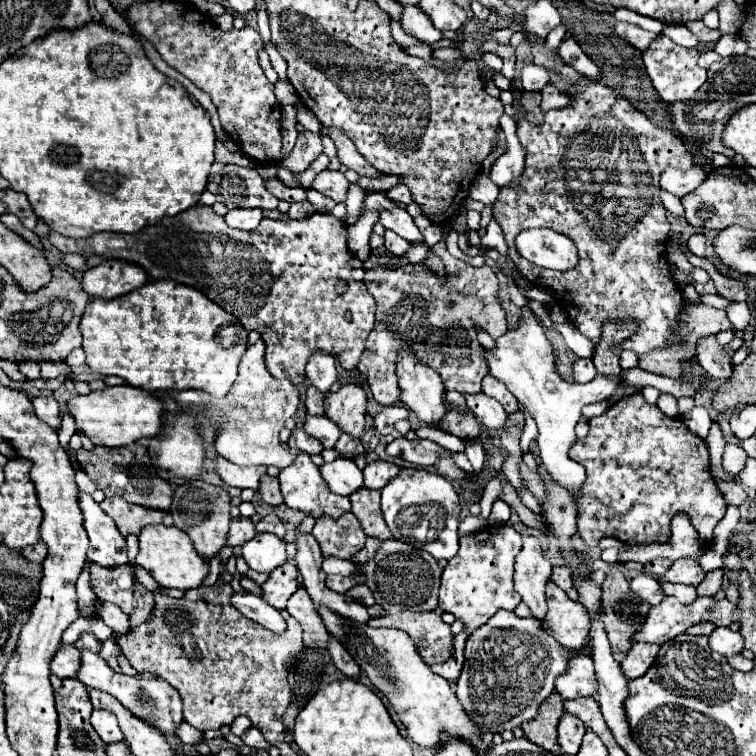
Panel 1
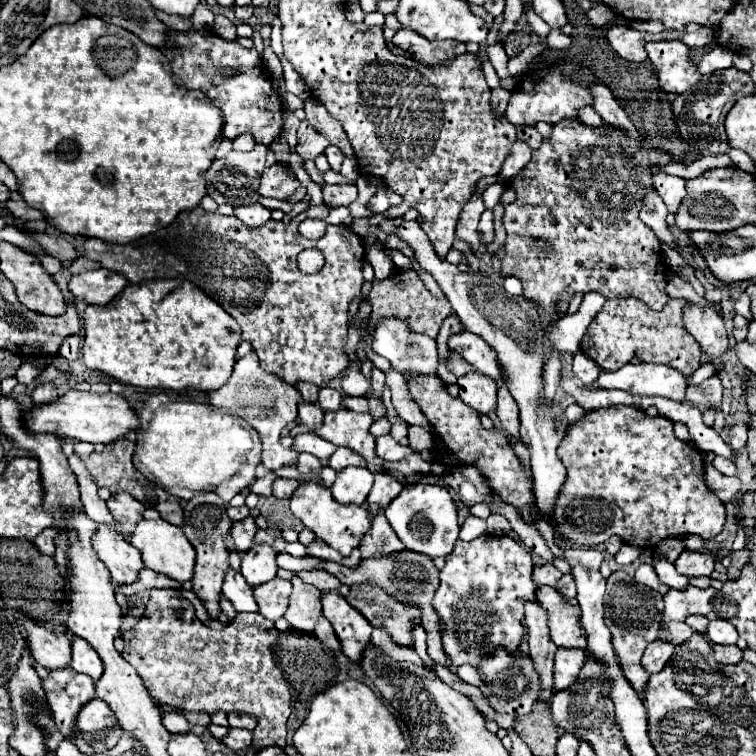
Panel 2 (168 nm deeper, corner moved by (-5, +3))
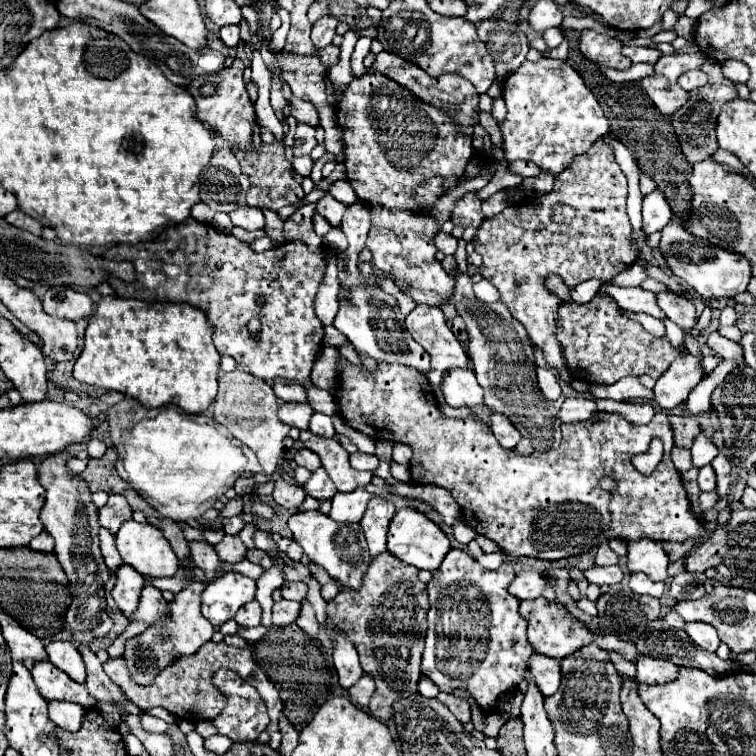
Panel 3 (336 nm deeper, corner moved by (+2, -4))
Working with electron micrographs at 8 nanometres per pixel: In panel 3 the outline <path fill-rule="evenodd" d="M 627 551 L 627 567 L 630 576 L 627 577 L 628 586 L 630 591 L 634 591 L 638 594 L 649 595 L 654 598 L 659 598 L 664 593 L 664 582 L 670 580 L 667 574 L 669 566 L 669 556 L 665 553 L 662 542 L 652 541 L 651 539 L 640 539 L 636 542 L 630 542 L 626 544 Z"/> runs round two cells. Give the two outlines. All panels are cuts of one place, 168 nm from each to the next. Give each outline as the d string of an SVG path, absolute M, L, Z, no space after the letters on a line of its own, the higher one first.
M640 539L626 544L627 567L629 572L643 572L651 581L667 582L669 556L665 553L662 542Z
M631 572L626 580L630 591L635 593L649 595L654 598L659 598L664 593L664 582L651 581L643 572Z

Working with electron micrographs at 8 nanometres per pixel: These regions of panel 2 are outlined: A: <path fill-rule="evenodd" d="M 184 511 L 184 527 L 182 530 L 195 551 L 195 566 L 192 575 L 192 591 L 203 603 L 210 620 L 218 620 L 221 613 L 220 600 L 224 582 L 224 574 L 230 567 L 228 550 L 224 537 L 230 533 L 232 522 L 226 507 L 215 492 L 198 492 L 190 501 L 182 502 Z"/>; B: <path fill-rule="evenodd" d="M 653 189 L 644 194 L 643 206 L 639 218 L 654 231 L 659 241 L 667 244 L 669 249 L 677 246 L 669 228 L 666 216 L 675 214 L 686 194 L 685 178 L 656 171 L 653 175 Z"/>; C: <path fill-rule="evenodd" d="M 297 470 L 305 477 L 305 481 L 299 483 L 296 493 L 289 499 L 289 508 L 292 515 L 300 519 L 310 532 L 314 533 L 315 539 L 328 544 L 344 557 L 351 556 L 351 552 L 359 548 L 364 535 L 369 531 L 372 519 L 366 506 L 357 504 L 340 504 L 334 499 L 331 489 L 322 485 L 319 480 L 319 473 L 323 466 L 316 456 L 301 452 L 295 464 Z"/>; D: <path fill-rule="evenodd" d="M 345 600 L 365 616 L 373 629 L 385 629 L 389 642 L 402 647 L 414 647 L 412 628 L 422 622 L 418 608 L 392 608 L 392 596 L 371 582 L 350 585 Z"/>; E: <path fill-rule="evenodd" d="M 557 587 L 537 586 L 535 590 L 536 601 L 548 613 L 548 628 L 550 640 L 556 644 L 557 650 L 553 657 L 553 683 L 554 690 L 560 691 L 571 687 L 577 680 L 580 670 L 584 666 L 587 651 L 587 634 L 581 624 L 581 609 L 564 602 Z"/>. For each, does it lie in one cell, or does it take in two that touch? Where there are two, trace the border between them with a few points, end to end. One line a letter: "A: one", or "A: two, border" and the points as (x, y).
A: one
B: two, border (653, 189), (656, 190), (658, 197), (667, 207), (668, 213)
C: one
D: one
E: two, border (557, 647), (578, 647), (585, 651)

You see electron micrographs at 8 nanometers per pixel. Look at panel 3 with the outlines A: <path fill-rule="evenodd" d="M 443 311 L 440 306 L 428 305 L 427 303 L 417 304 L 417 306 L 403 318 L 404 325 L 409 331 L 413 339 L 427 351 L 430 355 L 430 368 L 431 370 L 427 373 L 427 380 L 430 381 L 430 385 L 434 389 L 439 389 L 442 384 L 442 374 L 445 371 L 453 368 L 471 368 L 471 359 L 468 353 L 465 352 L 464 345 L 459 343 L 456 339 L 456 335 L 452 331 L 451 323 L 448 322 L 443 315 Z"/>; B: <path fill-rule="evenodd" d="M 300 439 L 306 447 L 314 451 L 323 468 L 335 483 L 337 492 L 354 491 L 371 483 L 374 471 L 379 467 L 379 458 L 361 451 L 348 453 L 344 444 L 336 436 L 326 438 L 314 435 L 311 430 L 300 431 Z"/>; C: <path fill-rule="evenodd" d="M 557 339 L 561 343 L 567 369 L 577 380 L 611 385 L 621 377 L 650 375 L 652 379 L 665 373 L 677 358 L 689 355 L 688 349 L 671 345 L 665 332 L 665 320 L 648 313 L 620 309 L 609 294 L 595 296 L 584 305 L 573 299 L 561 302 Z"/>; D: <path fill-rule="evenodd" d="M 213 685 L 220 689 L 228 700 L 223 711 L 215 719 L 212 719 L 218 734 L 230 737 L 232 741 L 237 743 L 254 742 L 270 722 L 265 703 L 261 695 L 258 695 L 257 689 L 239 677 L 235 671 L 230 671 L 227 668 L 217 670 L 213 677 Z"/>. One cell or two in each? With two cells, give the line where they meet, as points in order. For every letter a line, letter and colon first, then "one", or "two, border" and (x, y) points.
A: one
B: two, border (350, 454), (349, 462), (355, 468), (373, 472)
C: two, border (620, 309), (619, 311), (623, 315), (636, 320), (650, 332), (656, 335), (664, 334)
D: one

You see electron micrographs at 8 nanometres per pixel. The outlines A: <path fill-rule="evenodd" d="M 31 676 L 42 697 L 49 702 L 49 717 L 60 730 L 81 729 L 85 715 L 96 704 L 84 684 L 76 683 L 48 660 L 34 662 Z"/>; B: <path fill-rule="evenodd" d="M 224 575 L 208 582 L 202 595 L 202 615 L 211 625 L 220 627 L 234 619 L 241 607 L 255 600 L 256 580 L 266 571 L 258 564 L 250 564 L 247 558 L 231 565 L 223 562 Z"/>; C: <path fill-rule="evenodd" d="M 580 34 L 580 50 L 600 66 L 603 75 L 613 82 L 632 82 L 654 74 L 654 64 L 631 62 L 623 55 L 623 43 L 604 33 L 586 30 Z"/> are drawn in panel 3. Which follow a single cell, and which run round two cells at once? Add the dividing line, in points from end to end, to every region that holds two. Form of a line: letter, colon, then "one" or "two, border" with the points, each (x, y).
A: two, border (49, 702), (52, 700), (66, 700), (92, 707)
B: two, border (224, 573), (230, 570), (238, 571), (255, 580)
C: two, border (634, 62), (627, 69), (600, 66)

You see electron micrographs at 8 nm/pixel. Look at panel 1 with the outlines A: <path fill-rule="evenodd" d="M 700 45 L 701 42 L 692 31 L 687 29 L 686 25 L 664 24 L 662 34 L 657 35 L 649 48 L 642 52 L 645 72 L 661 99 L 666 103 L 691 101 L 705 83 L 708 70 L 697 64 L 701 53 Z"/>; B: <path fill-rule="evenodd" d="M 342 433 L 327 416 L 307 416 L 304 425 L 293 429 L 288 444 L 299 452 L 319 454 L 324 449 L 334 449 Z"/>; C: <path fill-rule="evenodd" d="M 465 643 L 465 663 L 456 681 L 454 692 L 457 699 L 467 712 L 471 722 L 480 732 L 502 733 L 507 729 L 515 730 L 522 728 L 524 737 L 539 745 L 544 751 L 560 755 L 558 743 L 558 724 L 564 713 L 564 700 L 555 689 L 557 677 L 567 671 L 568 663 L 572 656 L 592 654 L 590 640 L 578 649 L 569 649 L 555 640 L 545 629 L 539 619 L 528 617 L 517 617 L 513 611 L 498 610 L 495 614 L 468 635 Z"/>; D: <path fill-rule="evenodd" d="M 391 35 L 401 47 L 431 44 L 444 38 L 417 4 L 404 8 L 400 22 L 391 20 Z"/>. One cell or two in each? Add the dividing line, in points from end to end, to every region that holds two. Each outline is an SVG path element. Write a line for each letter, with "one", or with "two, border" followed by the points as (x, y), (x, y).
A: two, border (661, 34), (668, 36), (685, 47), (698, 48)
B: two, border (304, 425), (306, 431), (312, 434), (324, 448)
C: two, border (555, 692), (552, 692), (540, 703), (536, 714), (521, 727)
D: two, border (400, 22), (400, 26), (409, 35), (415, 36), (422, 42)

